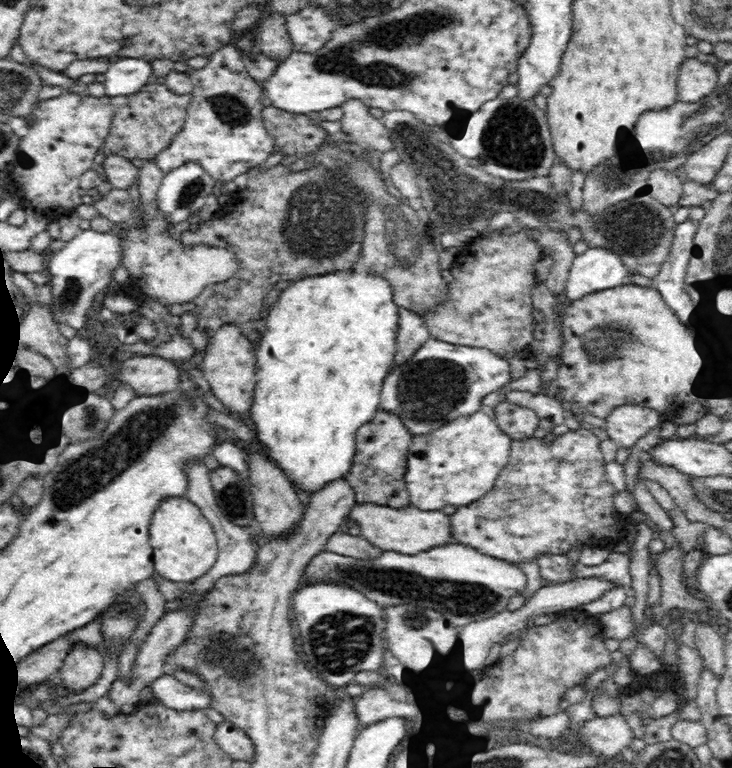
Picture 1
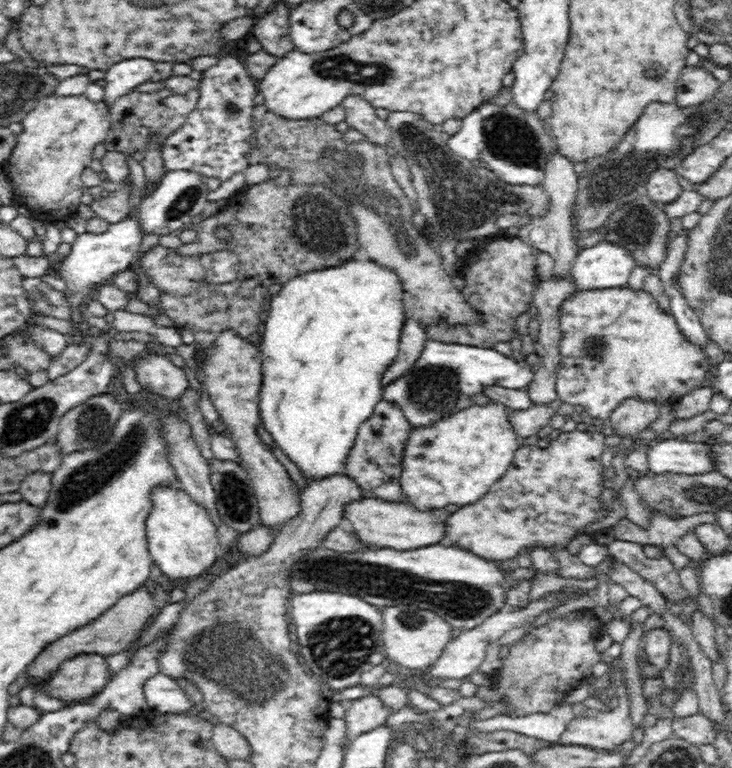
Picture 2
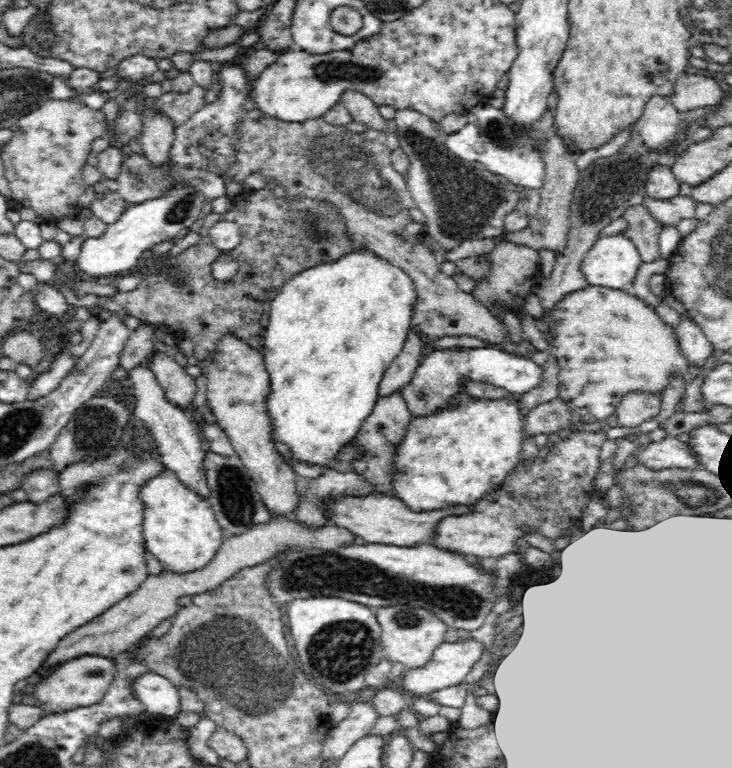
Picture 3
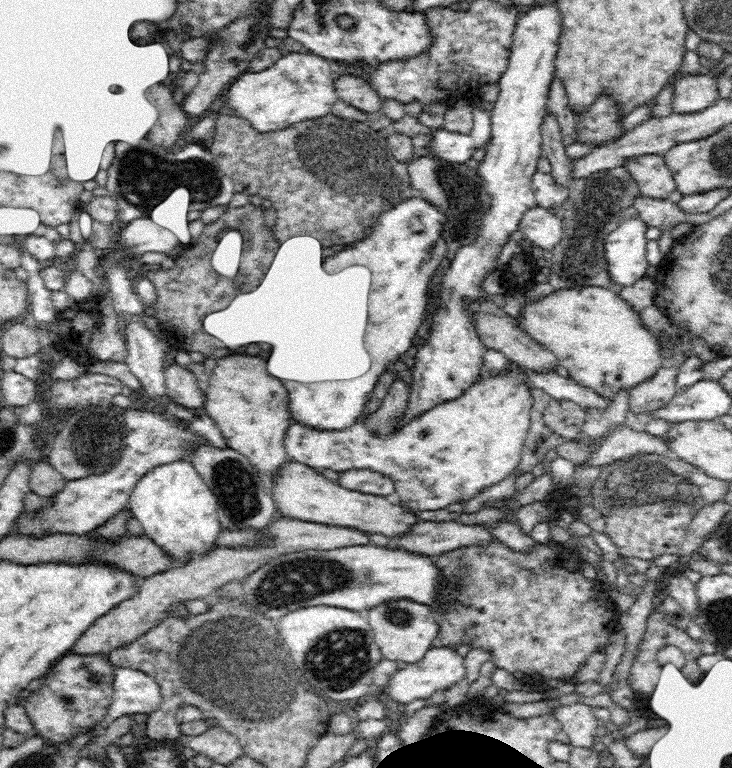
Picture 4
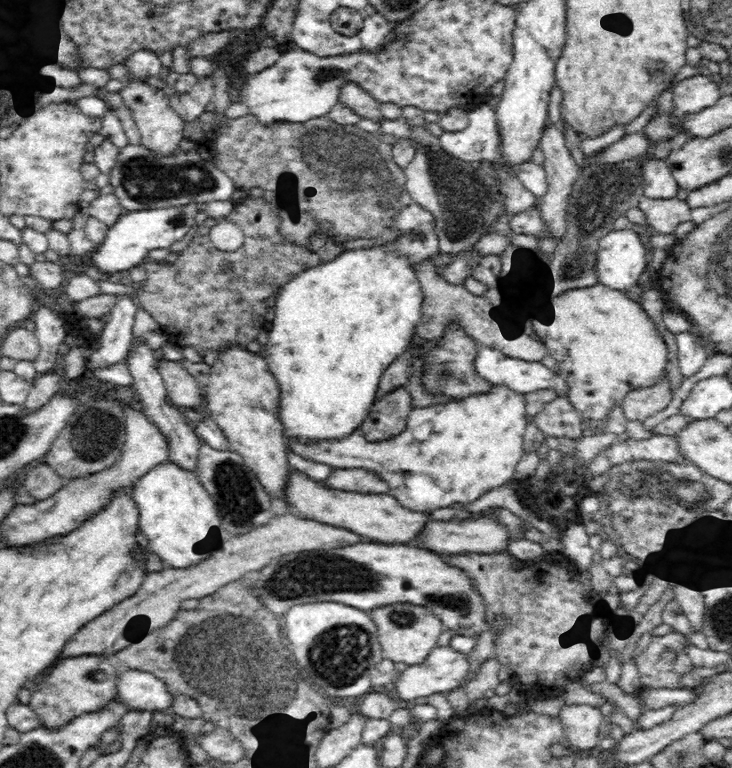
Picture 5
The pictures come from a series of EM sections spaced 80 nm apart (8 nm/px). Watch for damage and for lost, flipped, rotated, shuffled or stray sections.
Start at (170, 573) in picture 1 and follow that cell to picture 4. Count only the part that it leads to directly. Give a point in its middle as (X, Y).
(178, 513)

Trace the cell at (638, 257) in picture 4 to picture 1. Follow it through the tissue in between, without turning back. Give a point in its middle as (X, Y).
(598, 270)

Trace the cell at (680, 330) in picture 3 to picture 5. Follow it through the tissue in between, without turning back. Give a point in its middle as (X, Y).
(691, 355)

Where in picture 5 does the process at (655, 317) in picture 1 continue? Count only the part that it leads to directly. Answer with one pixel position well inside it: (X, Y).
(605, 344)

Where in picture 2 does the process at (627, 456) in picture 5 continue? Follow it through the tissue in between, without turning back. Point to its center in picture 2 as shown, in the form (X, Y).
(671, 457)

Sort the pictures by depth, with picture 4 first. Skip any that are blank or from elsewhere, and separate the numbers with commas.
4, 5, 3, 2, 1

